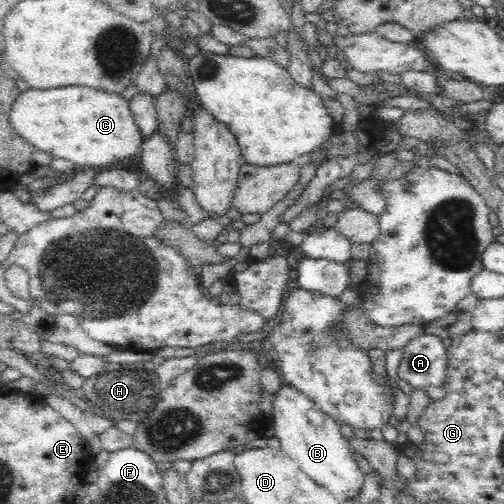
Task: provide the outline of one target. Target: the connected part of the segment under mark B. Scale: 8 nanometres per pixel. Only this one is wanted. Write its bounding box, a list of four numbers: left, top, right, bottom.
[272,382,365,501]

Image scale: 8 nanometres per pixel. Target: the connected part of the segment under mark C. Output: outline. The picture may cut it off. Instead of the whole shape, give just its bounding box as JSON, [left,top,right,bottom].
[9,86,143,169]

